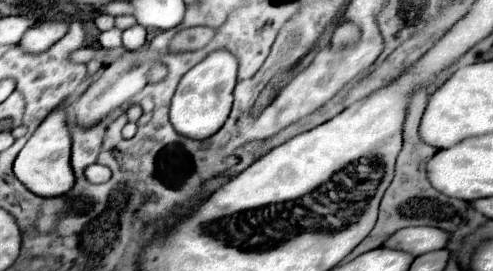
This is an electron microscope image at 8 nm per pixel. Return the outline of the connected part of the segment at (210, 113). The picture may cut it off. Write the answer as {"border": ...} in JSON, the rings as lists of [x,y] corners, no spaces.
{"border":[[[226,50],[212,52],[192,70],[188,70],[184,74],[184,80],[178,84],[178,90],[170,106],[170,122],[174,130],[178,130],[182,136],[192,140],[206,140],[212,134],[216,134],[228,120],[230,108],[232,108],[232,90],[236,86],[236,70],[238,70],[238,62]]]}

